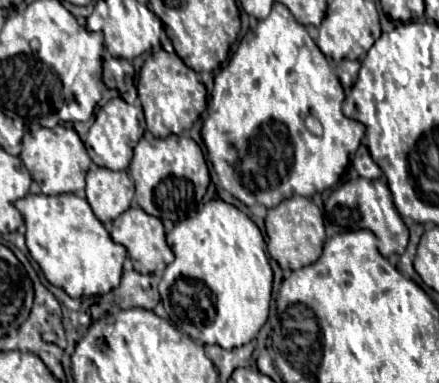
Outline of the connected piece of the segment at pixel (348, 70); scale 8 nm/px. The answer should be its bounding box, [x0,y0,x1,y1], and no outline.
[338,59,360,86]

